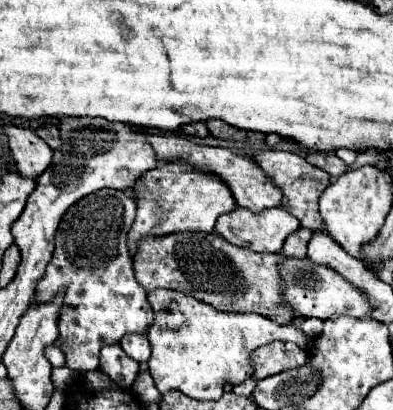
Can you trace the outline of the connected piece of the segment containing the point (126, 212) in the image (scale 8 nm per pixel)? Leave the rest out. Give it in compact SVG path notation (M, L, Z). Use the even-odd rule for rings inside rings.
M101 189L83 199L79 199L59 221L59 233L55 233L55 251L41 277L39 285L35 285L35 301L51 301L55 293L65 291L63 305L59 311L59 337L57 347L65 353L67 367L87 373L95 371L99 363L99 349L103 345L119 343L125 333L143 333L151 321L151 305L147 301L145 289L137 283L133 273L133 259L127 253L127 233L135 221L135 201L117 189Z

